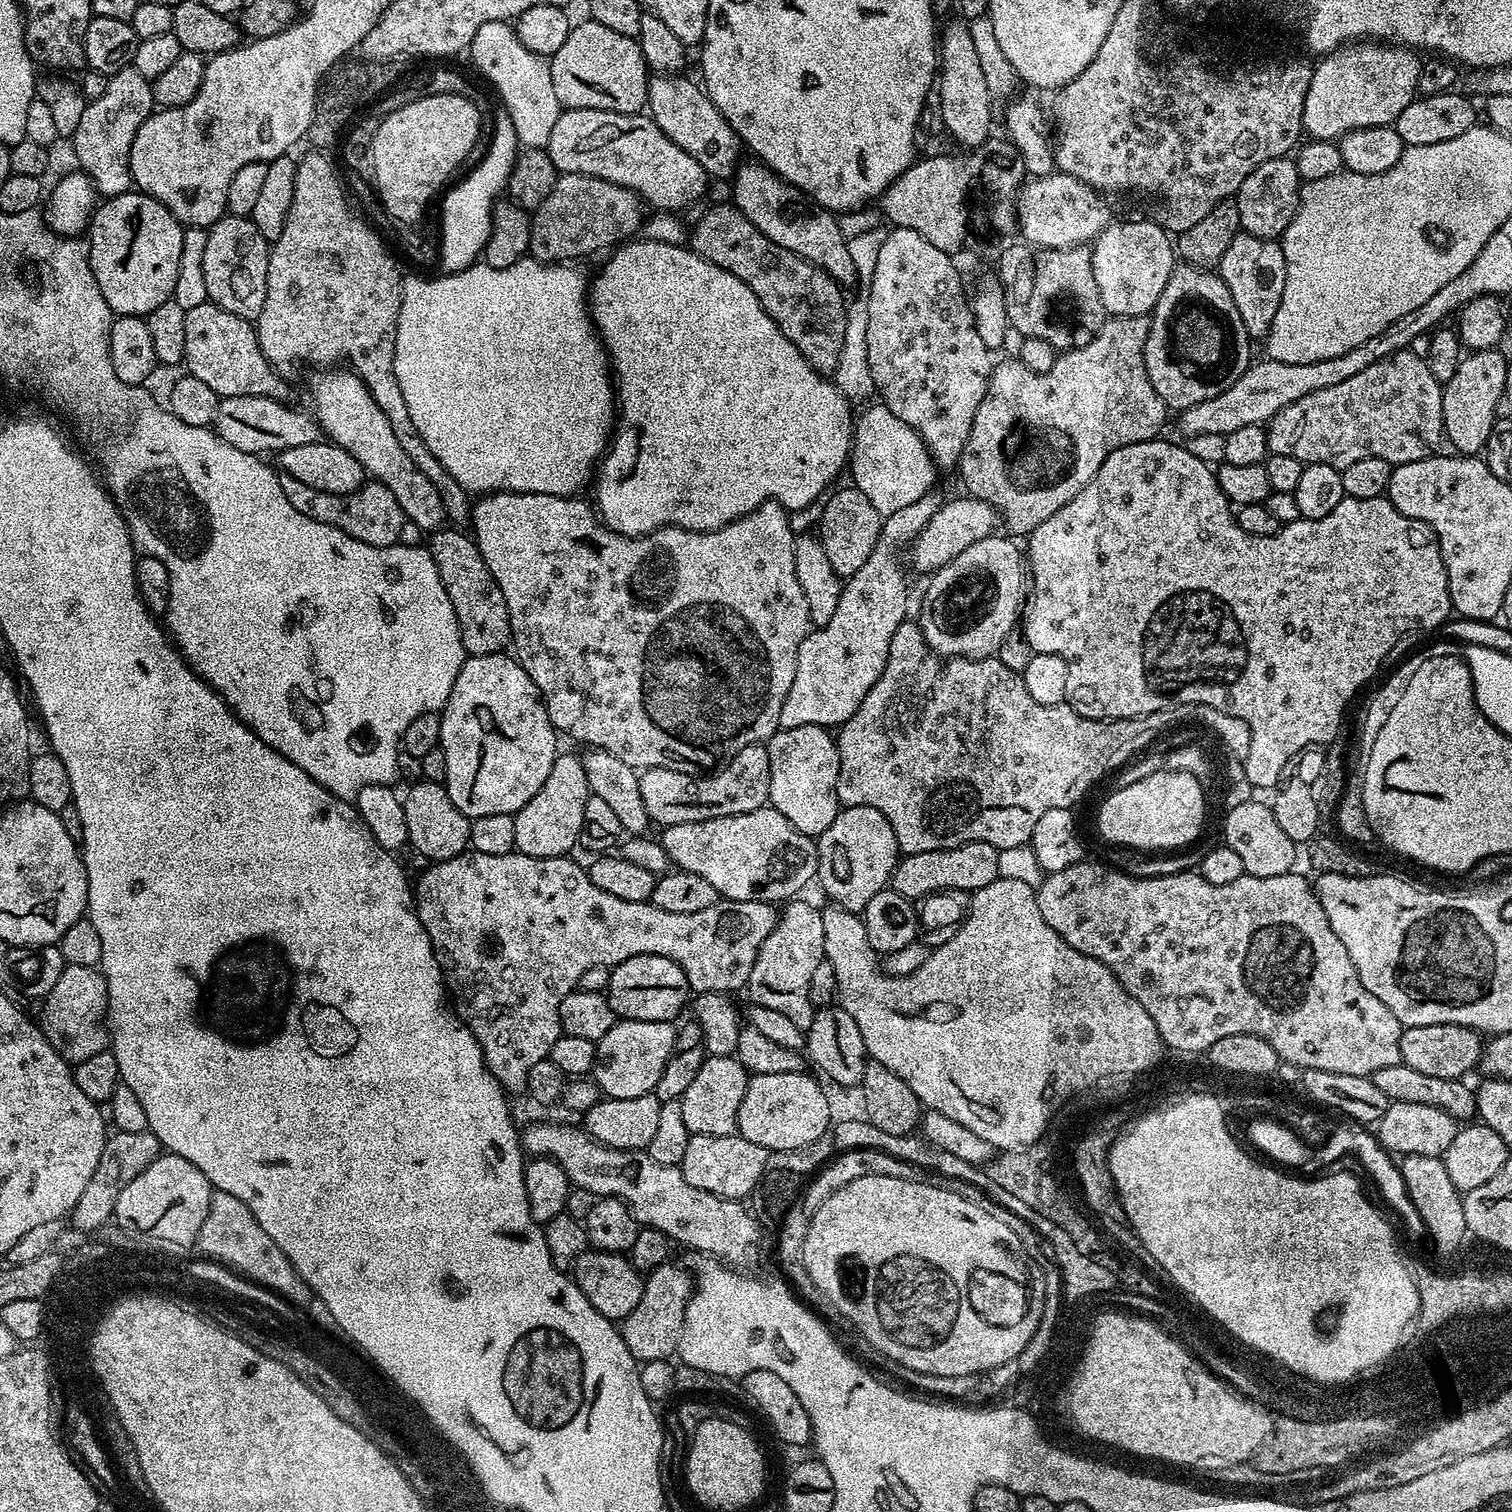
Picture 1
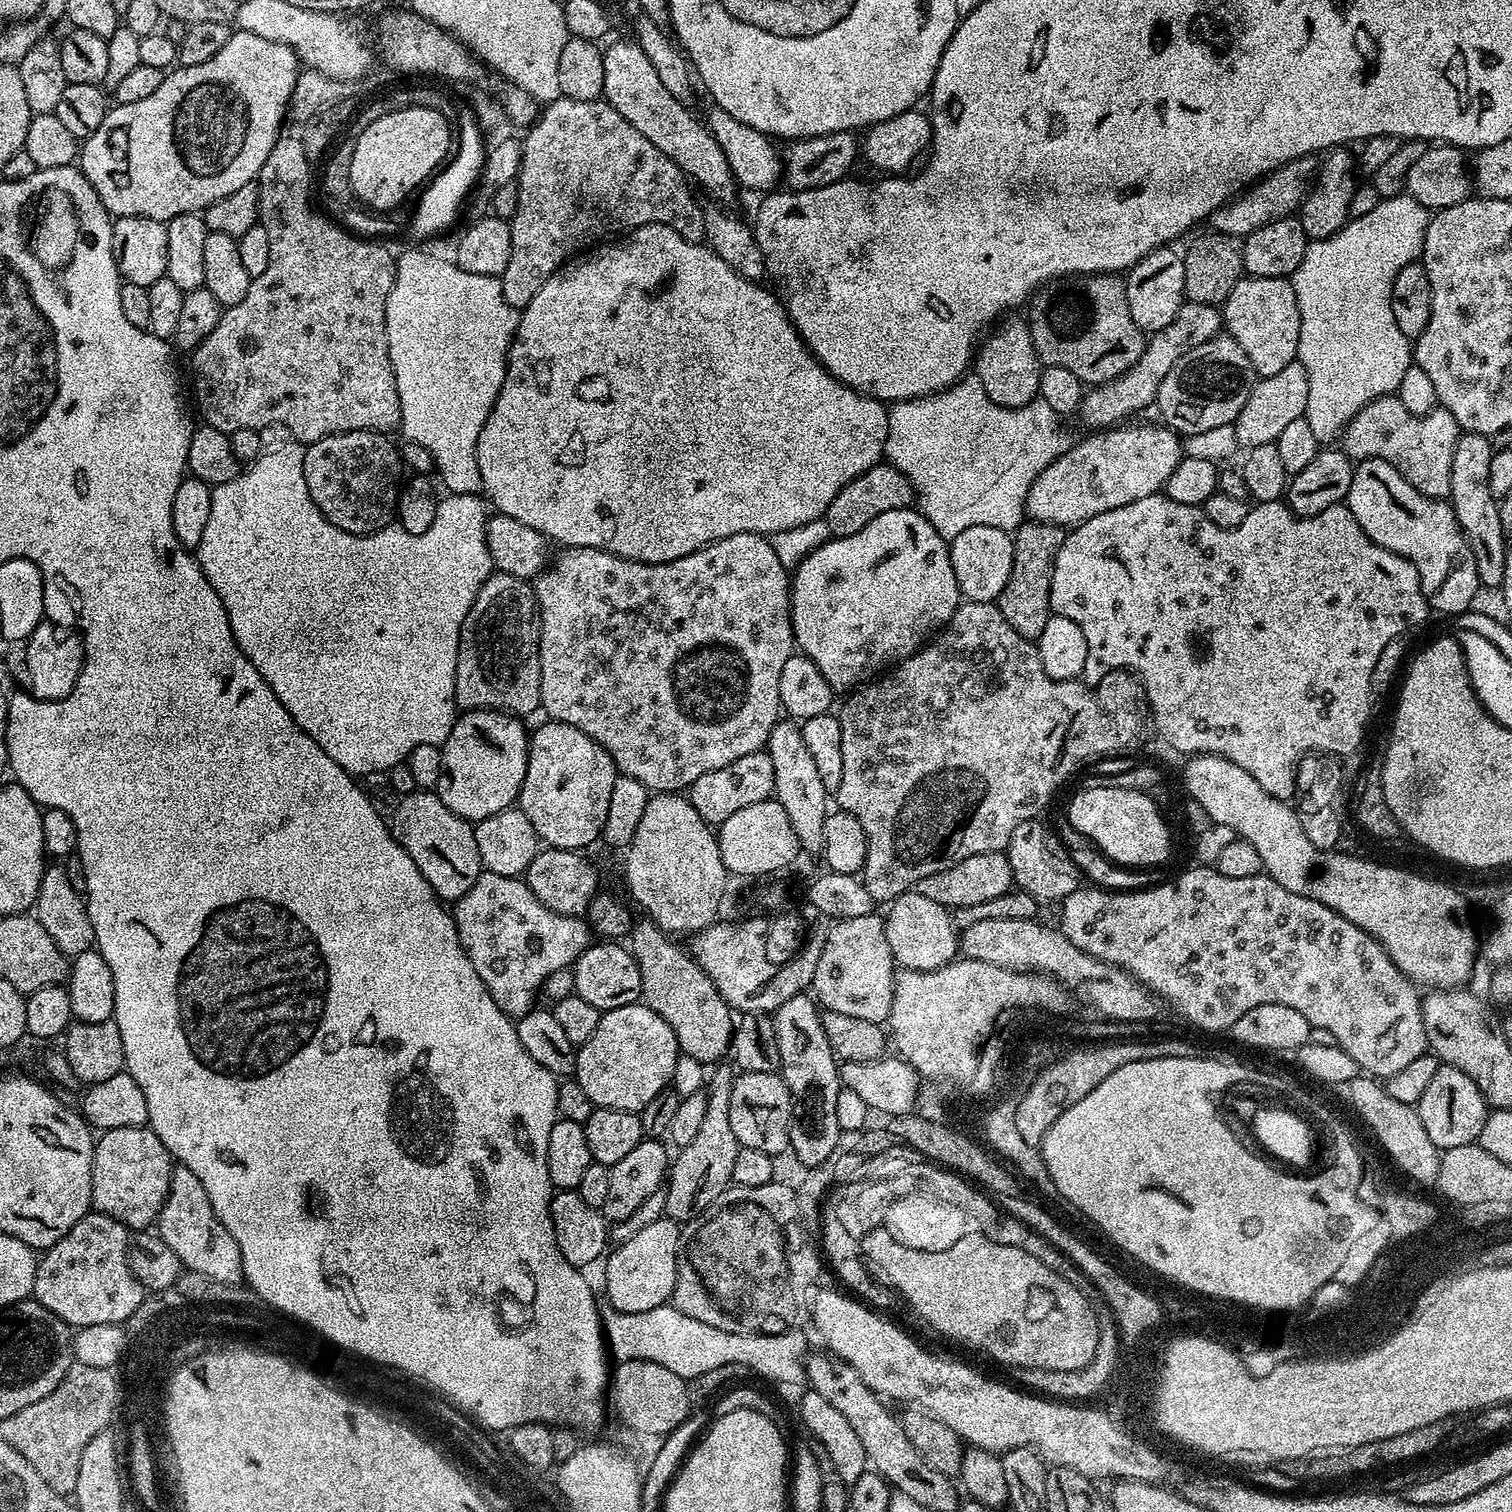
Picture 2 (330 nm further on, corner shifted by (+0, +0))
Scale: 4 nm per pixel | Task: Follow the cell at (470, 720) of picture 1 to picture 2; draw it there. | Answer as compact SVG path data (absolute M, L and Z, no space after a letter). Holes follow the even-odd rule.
M473 708L457 715L450 734L440 748L442 754L442 774L434 789L436 795L446 802L454 814L469 822L479 822L513 807L519 801L522 782L526 778L528 765L529 729L524 729L523 719L509 716L506 712L495 712L492 708Z

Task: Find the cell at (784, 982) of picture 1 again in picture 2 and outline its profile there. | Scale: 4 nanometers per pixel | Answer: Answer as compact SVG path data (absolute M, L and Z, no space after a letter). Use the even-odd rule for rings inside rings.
M801 994L782 1002L782 1006L778 1006L772 1016L772 1025L776 1031L780 1055L779 1075L783 1076L786 1086L792 1092L792 1125L788 1131L790 1152L804 1163L805 1169L818 1167L833 1159L841 1133L837 1117L838 1094L842 1087L840 1064L830 1050L830 1042L826 1042L826 1030L822 1030L822 1012L811 995Z

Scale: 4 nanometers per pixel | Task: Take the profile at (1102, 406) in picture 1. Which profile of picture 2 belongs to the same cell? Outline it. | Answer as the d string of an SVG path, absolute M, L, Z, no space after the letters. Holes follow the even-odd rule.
M1185 302L1174 314L1174 322L1170 326L1162 326L1162 330L1151 333L1150 339L1145 343L1142 358L1126 370L1118 378L1114 378L1108 384L1098 384L1089 387L1085 391L1078 409L1078 417L1088 430L1106 430L1122 420L1126 416L1132 416L1143 408L1152 408L1156 403L1156 395L1162 386L1162 378L1174 370L1174 362L1182 358L1194 346L1202 346L1210 338L1221 335L1222 312L1217 305L1202 305L1201 302Z

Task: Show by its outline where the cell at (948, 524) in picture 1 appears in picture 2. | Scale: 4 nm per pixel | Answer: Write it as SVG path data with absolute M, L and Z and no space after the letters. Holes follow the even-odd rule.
M1132 424L1129 428L1112 426L1095 431L1086 440L1077 439L1066 454L1052 460L1050 466L1034 478L1034 486L1030 486L1030 494L1024 503L1027 519L1042 524L1075 526L1094 518L1094 514L1106 514L1106 510L1138 502L1138 498L1157 495L1182 459L1182 440L1171 428L1156 424Z

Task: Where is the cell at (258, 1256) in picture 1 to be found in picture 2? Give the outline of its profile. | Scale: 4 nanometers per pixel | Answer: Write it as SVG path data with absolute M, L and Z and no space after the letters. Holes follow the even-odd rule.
M173 1167L170 1178L170 1190L166 1194L166 1202L160 1215L154 1221L155 1231L178 1254L181 1265L187 1271L197 1271L208 1280L226 1285L239 1285L244 1280L242 1270L242 1250L234 1238L230 1238L230 1230L218 1222L214 1214L214 1206L210 1206L210 1198L198 1178L190 1170Z

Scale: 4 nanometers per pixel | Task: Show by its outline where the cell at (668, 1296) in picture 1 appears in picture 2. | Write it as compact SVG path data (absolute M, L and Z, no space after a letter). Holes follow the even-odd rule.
M773 1182L762 1186L742 1186L741 1184L730 1186L702 1214L687 1221L680 1233L680 1253L676 1259L676 1281L672 1291L671 1305L677 1308L686 1318L698 1318L698 1322L706 1322L706 1326L714 1326L718 1330L726 1330L730 1334L746 1334L747 1336L777 1336L783 1332L791 1332L801 1327L800 1323L807 1321L810 1316L810 1297L813 1295L812 1283L816 1280L816 1271L819 1270L822 1260L818 1255L817 1245L813 1237L803 1228L799 1220L798 1202L791 1184L779 1184Z

